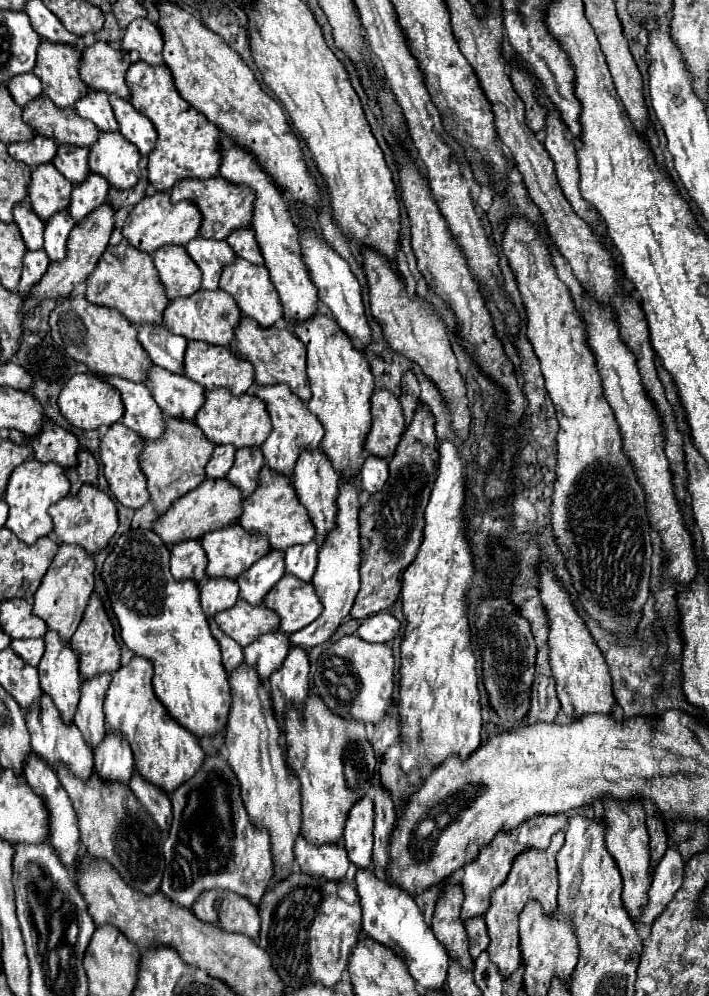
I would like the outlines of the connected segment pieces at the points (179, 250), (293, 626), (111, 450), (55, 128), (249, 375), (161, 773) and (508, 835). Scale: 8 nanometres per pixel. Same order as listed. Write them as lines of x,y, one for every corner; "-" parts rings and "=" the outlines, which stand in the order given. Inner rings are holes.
161,246
161,250
153,252
153,262
169,300
191,296
201,288
201,270
197,270
193,258
185,254
185,246
=
285,574
277,586
265,596
263,604
277,612
281,618
281,630
293,634
321,616
321,602
313,590
313,584
305,584
=
115,422
109,426
109,430
101,438
101,462
103,462
103,472
109,482
109,488
113,496
127,508
141,508
145,502
149,502
149,490
147,490
147,478
143,470
139,468
139,456
145,448
145,440
133,430
129,430
125,424
=
39,96
23,108
23,120
33,126
33,130
41,136
53,138
57,144
71,146
93,146
97,142
97,126
93,122
81,118
73,108
65,110
53,106
49,98
=
189,340
187,352
185,352
185,376
199,382
205,390
215,390
215,388
229,388
233,394
245,394
251,384
255,382
255,368
253,364
245,362
243,358
235,356
229,346
209,346
207,342
197,342
=
133,656
127,666
121,666
113,674
105,696
105,722
109,730
117,730
129,740
135,756
135,770
147,782
171,794
175,788
195,776
205,760
205,752
199,746
197,736
173,720
159,698
155,698
151,676
153,664
141,656
=
545,814
545,816
531,818
531,820
523,822
519,828
513,828
509,832
497,832
497,836
487,846
481,848
479,856
463,868
461,886
463,886
463,892
465,892
465,902
463,902
463,908
461,908
461,918
467,920
467,918
473,918
473,916
485,914
485,910
491,904
491,892
505,882
505,878
511,870
513,858
527,848
537,848
537,850
547,848
551,836
559,830
565,830
565,826
567,826
567,816
565,814
561,814
561,816

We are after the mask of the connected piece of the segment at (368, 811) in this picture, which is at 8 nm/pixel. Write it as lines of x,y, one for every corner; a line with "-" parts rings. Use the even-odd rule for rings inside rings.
369,796
361,798
349,812
343,840
349,860
355,866
365,868
373,864
373,800

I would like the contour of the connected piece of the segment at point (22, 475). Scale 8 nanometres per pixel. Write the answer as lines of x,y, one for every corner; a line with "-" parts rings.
35,458
25,460
21,466
17,466
7,482
5,490
5,502
9,504
9,518
7,518
7,528
25,544
33,544
43,536
49,536
53,532
53,520
49,516
49,506
65,498
71,490
71,484
63,472
61,466
55,462
43,464
37,462

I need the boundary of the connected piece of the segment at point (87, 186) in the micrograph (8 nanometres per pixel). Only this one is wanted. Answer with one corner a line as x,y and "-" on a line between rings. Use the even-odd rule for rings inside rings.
89,174
89,178
75,186
71,192
71,206
69,206
69,214
71,218
79,224
83,222
93,210
97,210
101,204
107,202
107,194
109,194
109,182
105,182
105,178
101,178
99,174

